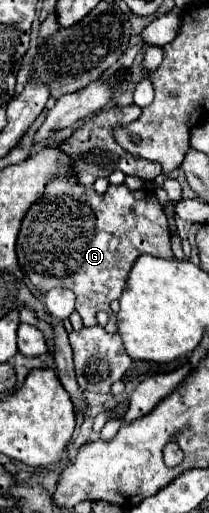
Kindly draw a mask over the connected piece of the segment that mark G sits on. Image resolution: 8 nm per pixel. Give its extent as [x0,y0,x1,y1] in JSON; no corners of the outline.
[16,179,174,333]

